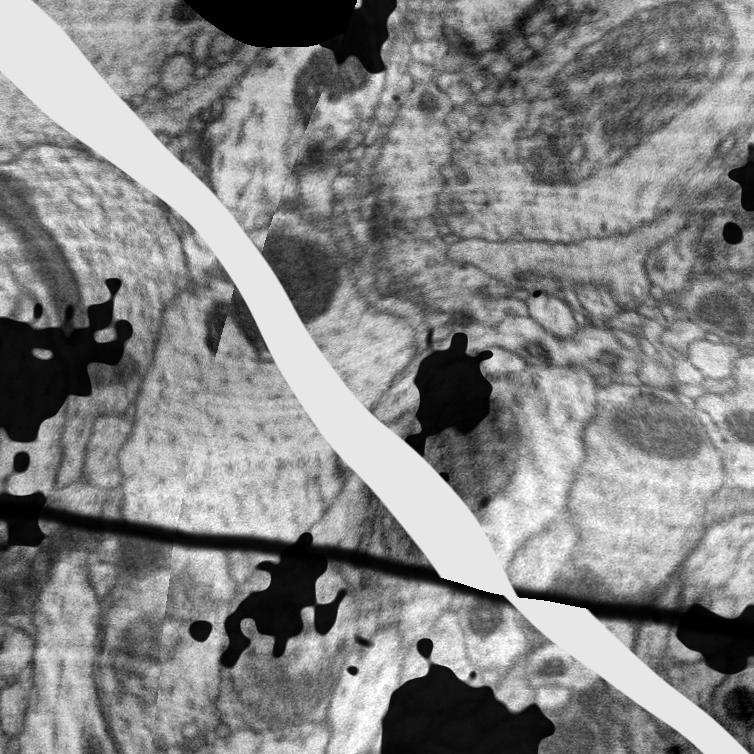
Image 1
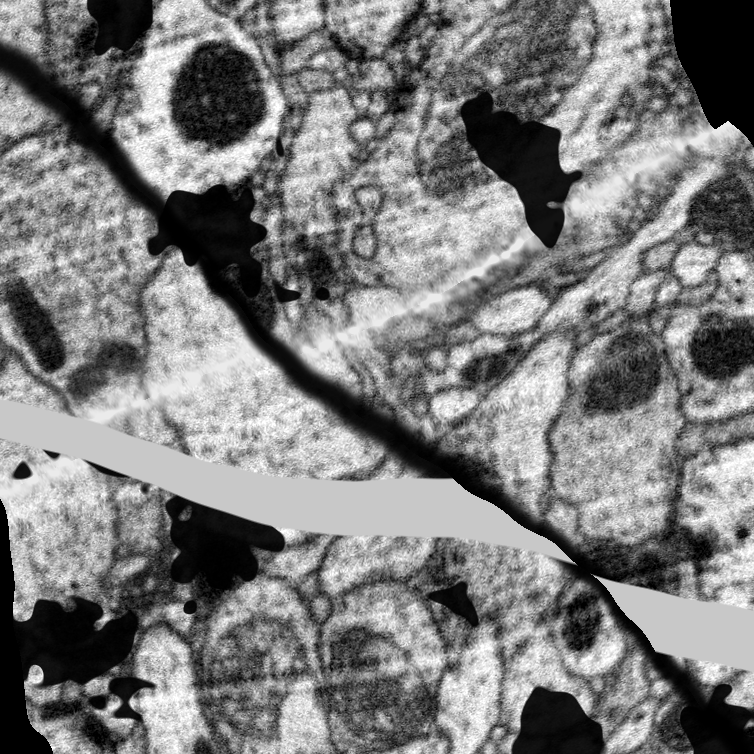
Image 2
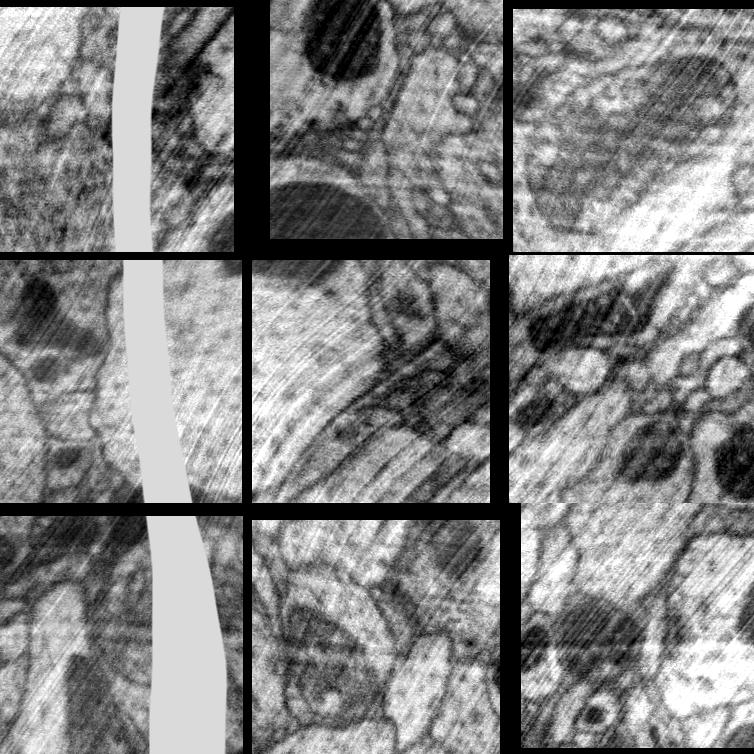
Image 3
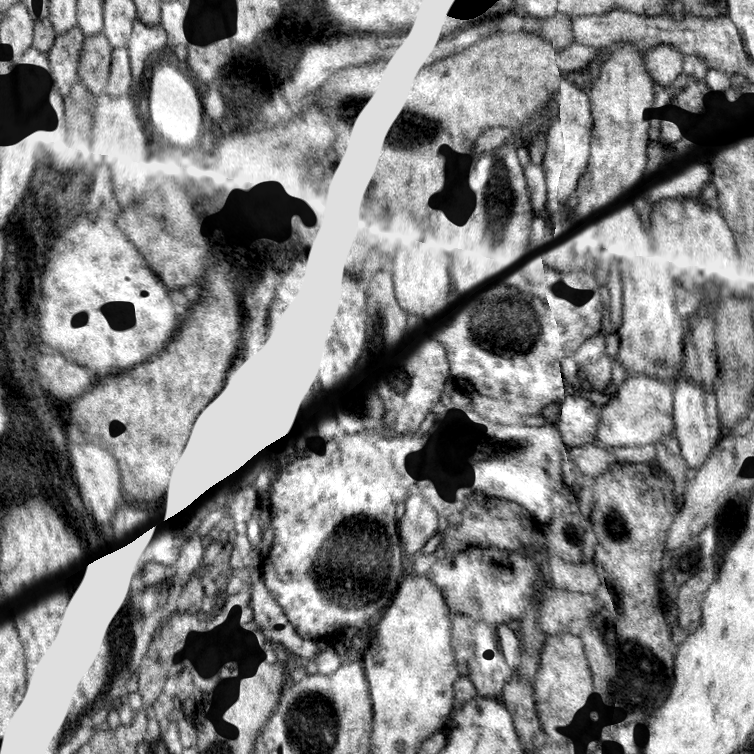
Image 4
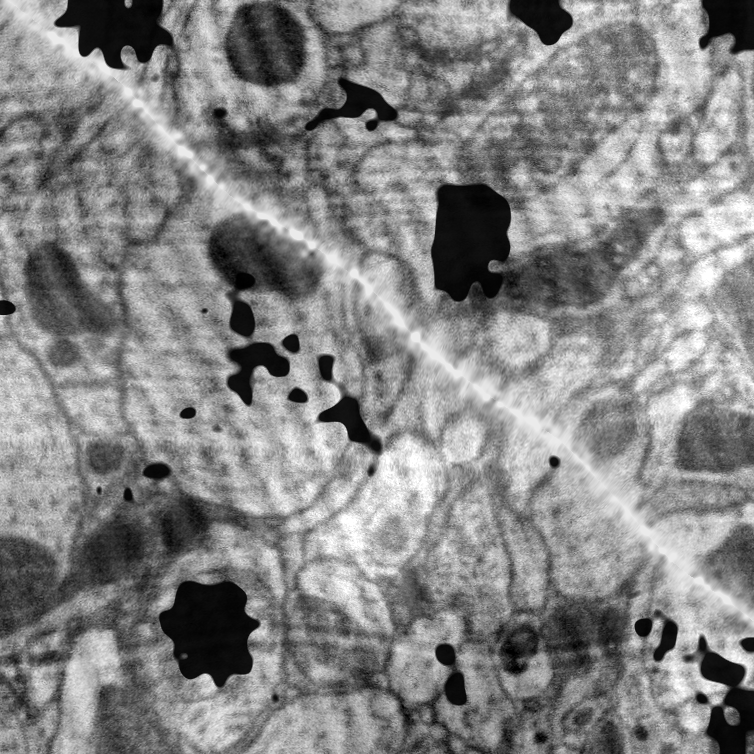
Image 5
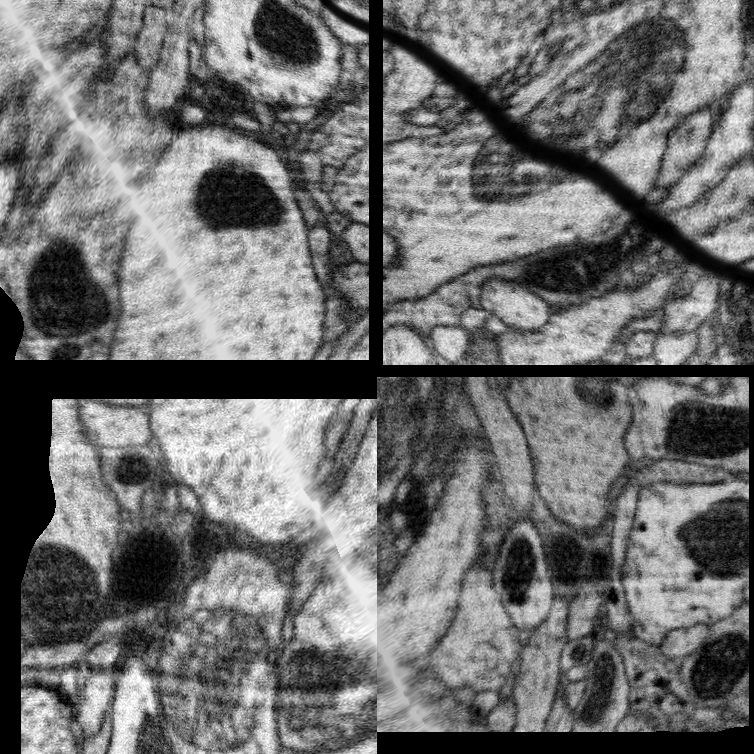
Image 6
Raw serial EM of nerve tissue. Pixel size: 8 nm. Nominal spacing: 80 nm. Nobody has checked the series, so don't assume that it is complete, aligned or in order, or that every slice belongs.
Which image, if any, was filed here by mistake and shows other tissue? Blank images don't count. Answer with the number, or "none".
4

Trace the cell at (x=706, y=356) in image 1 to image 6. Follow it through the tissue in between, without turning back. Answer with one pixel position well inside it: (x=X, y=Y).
(x=672, y=350)

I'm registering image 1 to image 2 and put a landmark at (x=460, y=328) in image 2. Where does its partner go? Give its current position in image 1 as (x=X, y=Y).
(x=515, y=302)

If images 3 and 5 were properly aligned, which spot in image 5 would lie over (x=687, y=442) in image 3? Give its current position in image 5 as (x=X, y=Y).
(x=645, y=417)

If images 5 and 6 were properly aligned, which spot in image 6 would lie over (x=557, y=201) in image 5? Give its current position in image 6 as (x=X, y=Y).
(x=577, y=193)

